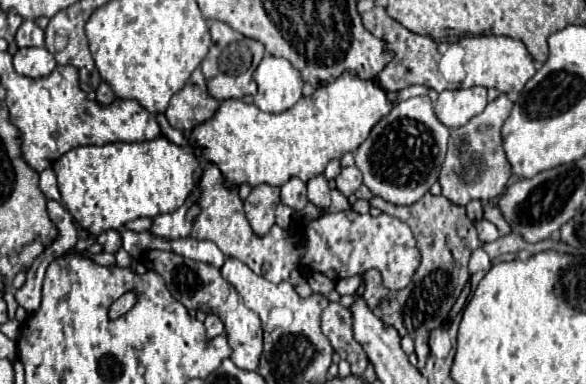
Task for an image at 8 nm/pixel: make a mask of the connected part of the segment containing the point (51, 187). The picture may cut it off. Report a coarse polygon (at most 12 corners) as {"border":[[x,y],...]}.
{"border":[[53,167],[41,173],[39,187],[47,199],[57,203],[61,193],[57,189],[57,175]]}

